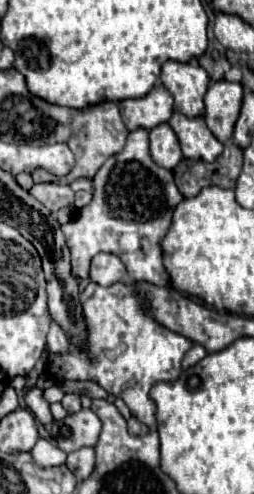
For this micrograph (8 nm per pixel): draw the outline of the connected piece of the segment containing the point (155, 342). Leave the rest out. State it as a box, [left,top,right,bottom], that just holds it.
[47,282,193,430]

